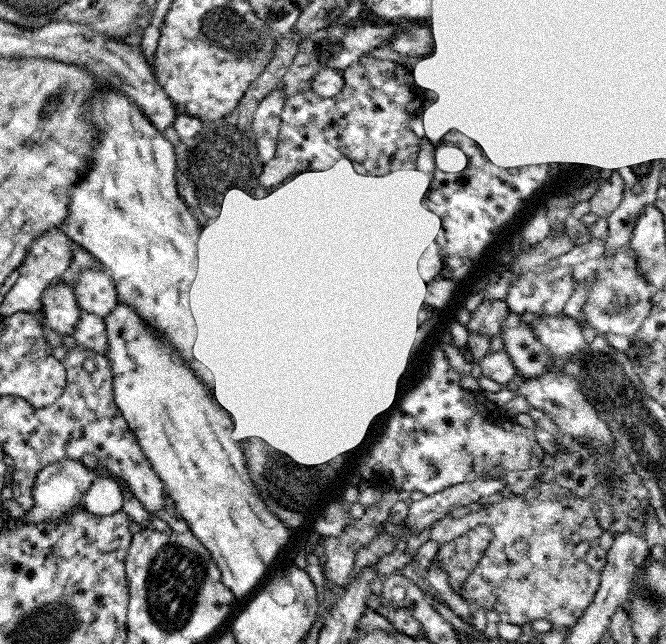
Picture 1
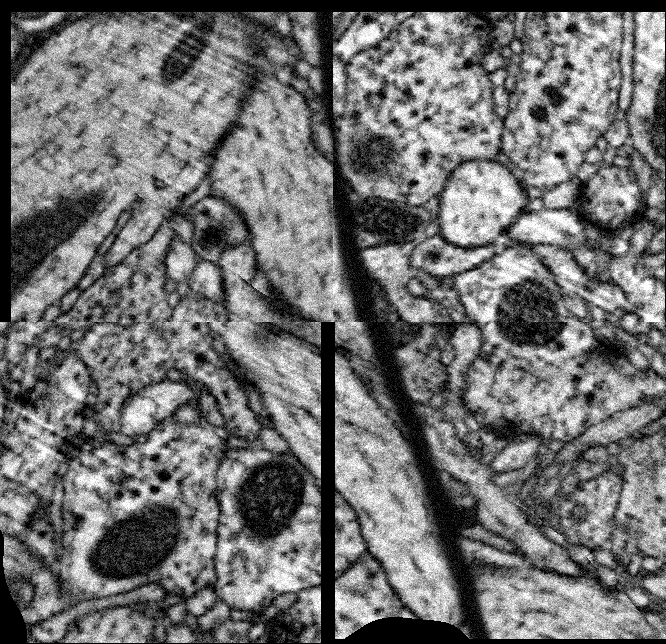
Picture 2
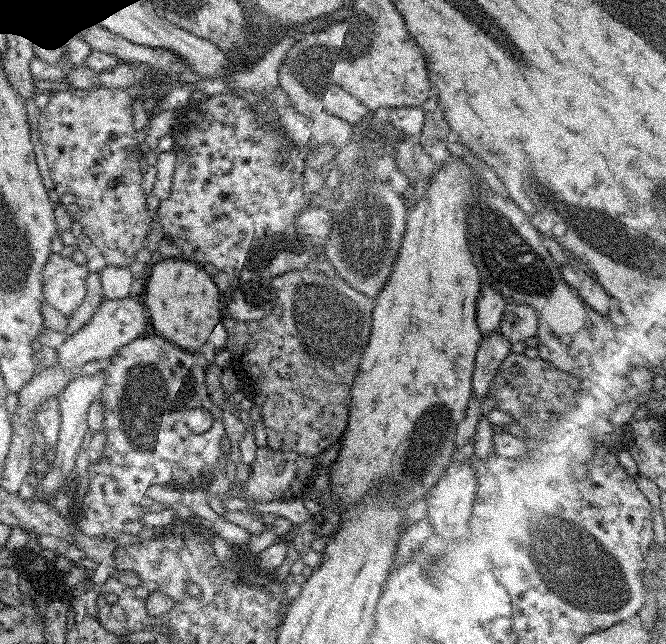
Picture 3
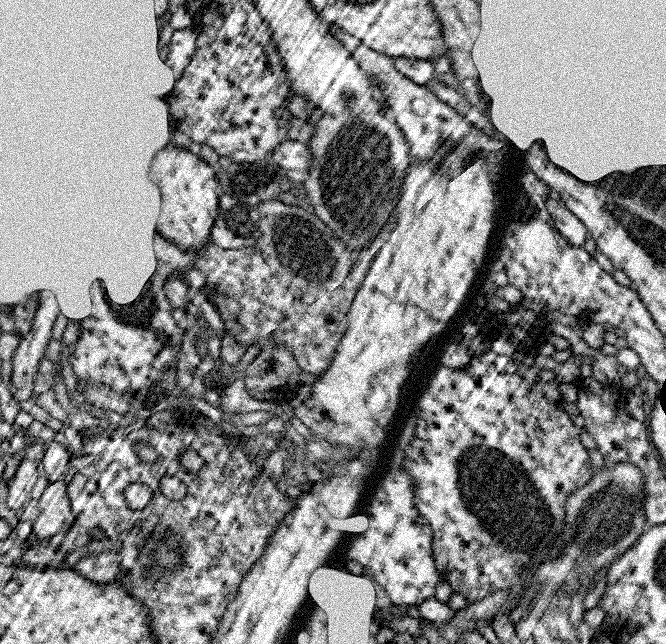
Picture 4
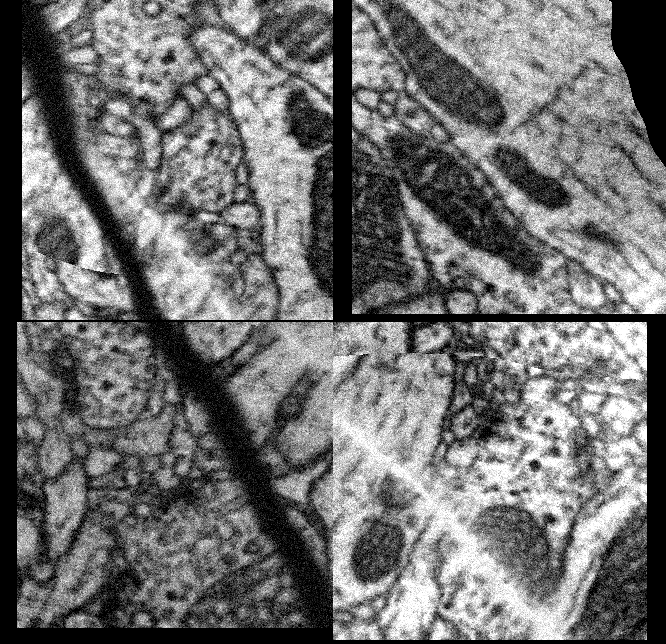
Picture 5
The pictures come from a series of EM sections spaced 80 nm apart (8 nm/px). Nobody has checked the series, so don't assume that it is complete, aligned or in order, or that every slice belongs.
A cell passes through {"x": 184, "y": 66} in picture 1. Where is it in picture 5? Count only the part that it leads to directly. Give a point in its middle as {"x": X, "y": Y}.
{"x": 313, "y": 34}

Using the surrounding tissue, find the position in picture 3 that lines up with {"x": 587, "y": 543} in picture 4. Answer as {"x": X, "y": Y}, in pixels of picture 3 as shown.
{"x": 652, "y": 589}

